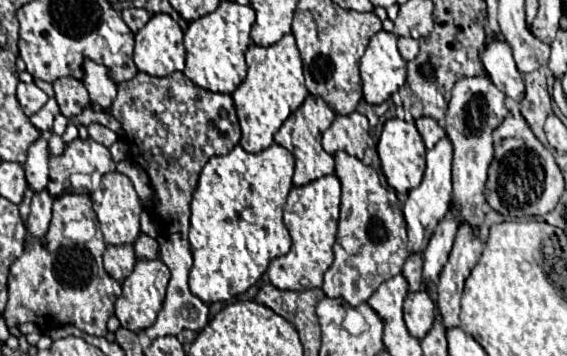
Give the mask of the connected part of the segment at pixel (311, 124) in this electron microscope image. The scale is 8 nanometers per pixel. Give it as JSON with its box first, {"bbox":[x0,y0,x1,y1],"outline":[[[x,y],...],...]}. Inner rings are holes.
{"bbox":[274,96,335,186],"outline":[[[307,96],[305,102],[285,120],[279,132],[274,136],[275,143],[283,146],[295,156],[295,170],[293,175],[293,184],[295,186],[305,186],[317,178],[323,178],[327,174],[335,172],[333,156],[327,154],[321,148],[321,136],[323,132],[333,124],[335,112],[325,104],[323,98],[319,96]]]}

